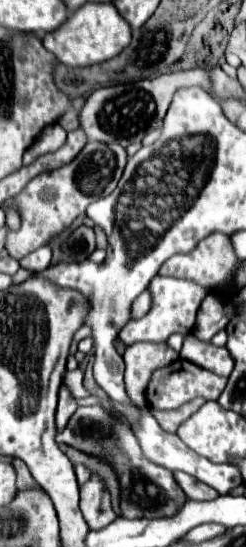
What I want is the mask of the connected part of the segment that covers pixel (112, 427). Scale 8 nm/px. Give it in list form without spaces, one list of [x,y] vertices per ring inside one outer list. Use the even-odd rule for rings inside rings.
[[[78,407],[70,417],[66,427],[56,435],[58,445],[70,445],[86,455],[92,455],[104,463],[108,463],[118,481],[120,481],[120,515],[126,519],[154,519],[154,517],[172,517],[184,507],[186,495],[180,485],[174,481],[174,475],[154,465],[140,451],[138,439],[134,431],[118,417],[114,417],[104,407]]]

